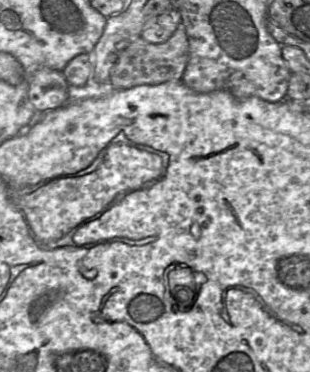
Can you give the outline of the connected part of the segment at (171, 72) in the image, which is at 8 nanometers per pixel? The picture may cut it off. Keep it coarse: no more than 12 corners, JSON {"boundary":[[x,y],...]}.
{"boundary":[[184,25],[164,43],[140,36],[118,52],[115,90],[180,81],[189,60]]}

